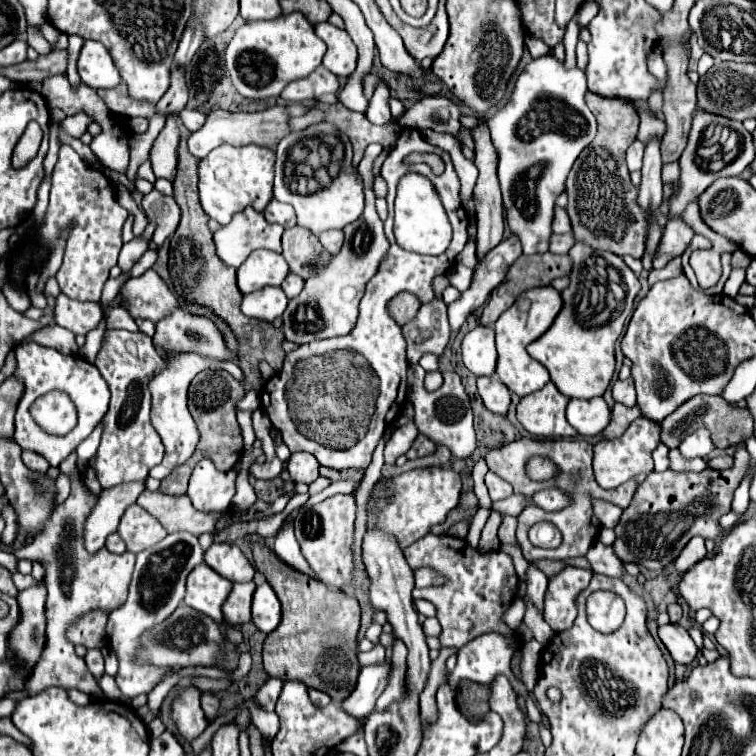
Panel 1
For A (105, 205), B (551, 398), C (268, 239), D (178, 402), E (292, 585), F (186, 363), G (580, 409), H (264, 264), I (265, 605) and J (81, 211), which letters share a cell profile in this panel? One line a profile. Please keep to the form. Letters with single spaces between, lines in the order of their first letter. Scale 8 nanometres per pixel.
A J
B
C
D F
E
G
H
I

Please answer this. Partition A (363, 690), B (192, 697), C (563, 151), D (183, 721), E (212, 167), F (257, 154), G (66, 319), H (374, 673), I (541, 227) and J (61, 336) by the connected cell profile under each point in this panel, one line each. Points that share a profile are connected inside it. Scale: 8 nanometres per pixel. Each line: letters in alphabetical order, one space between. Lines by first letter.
A H
B D
C I
E F
G
J

